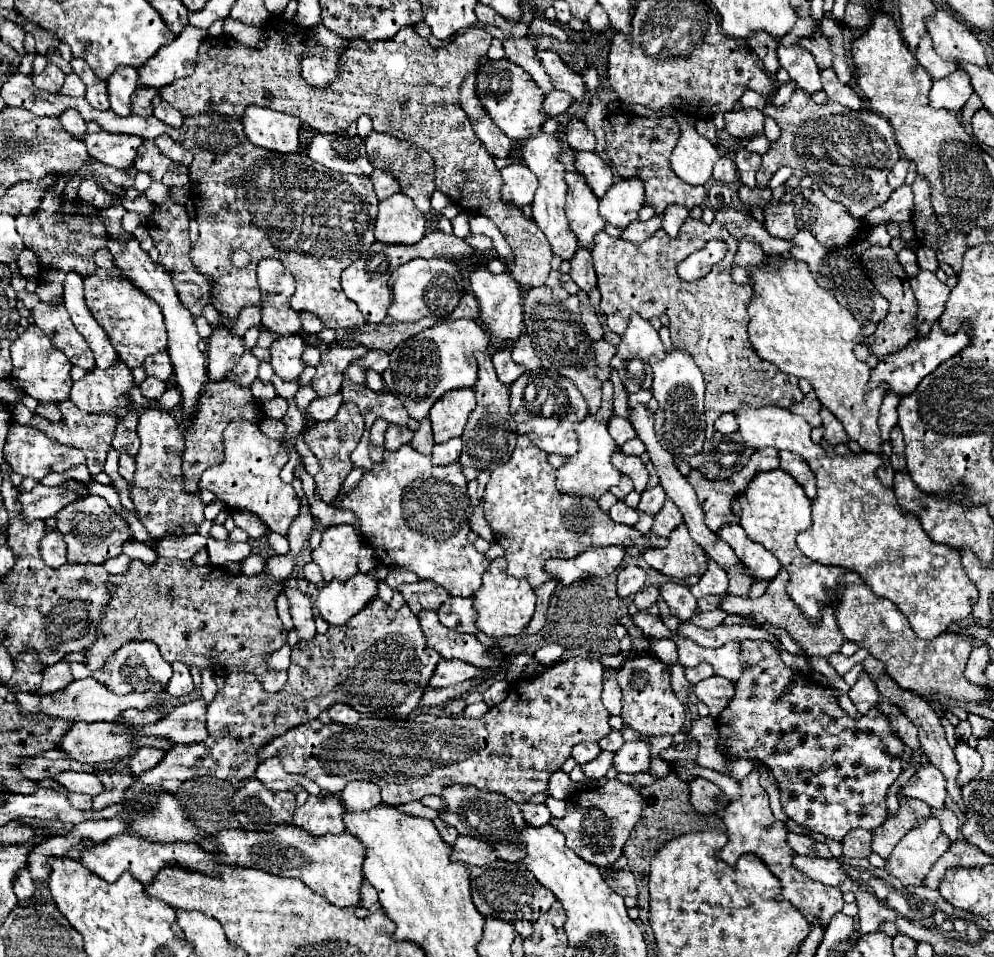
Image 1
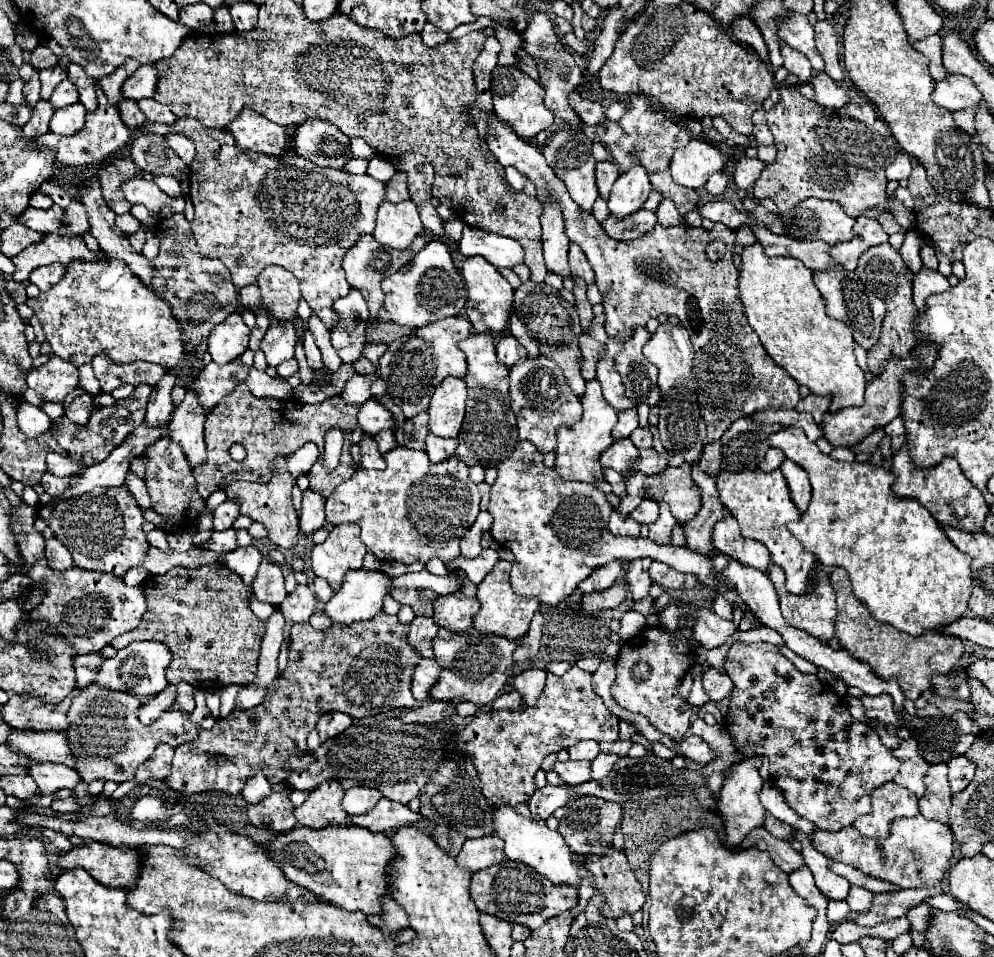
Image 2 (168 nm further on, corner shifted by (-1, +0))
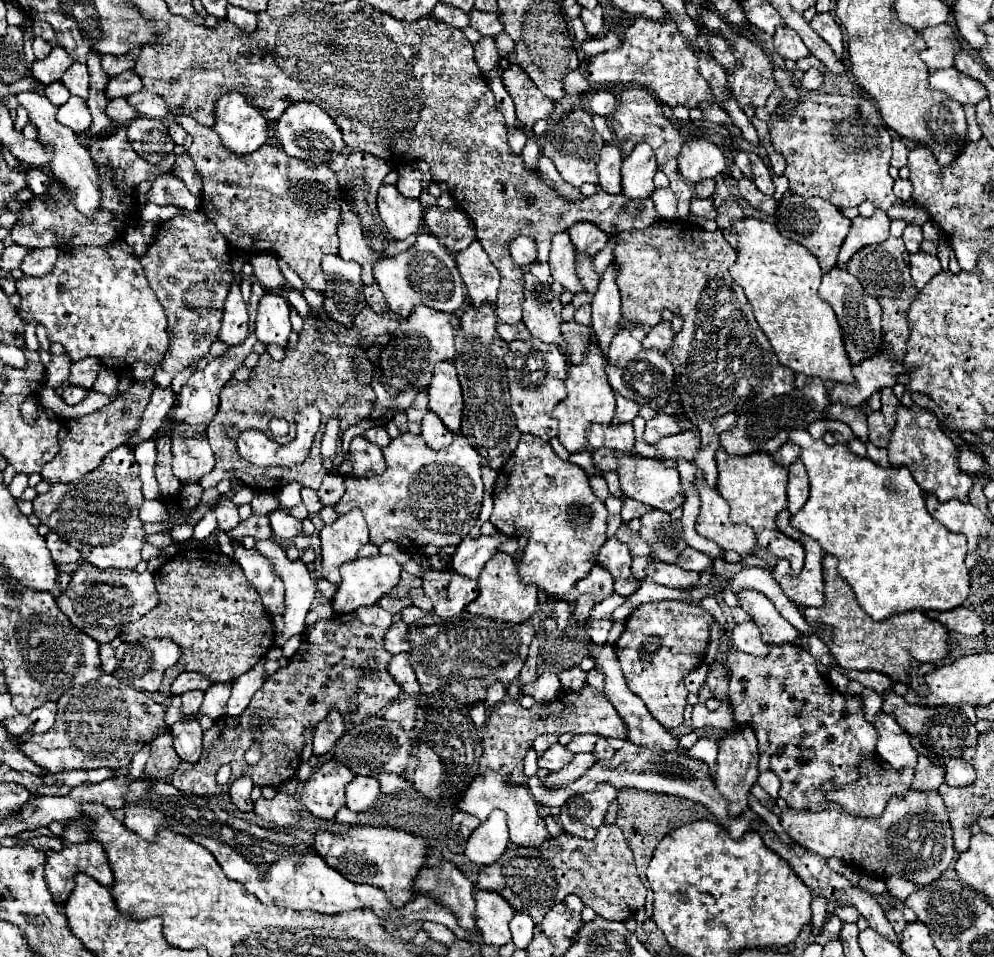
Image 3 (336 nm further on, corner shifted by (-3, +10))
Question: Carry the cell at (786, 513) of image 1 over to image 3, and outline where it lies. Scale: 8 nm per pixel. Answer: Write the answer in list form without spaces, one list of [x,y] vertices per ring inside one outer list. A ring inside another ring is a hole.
[[[718,448],[716,464],[718,464],[716,490],[730,506],[730,520],[746,522],[750,528],[754,528],[758,546],[764,546],[776,558],[788,560],[792,566],[792,574],[798,574],[804,564],[804,548],[800,548],[800,542],[780,534],[776,528],[776,514],[786,508],[788,470],[772,462],[772,456],[768,452],[754,452],[748,456],[728,456],[724,448]]]

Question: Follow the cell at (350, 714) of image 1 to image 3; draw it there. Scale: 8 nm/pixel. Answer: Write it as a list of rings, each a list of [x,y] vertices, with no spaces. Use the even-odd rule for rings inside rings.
[[[336,710],[328,712],[328,716],[314,730],[314,756],[318,758],[324,756],[336,744],[336,740],[344,734],[344,730],[346,730],[346,724],[340,712]]]

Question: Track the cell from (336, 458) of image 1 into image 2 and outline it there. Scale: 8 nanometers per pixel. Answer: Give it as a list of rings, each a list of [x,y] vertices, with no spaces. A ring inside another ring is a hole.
[[[242,382],[238,384],[238,388],[226,394],[206,416],[204,436],[208,446],[208,458],[204,464],[192,470],[196,478],[196,488],[202,498],[208,498],[214,490],[220,488],[222,482],[236,482],[236,480],[266,482],[266,478],[270,478],[270,466],[276,456],[288,456],[306,442],[314,442],[320,450],[324,450],[324,436],[328,434],[330,428],[338,426],[344,432],[344,448],[342,448],[340,464],[336,466],[334,472],[326,472],[322,458],[318,458],[318,462],[310,470],[310,488],[322,494],[324,498],[328,498],[336,486],[350,480],[352,474],[356,472],[350,454],[352,448],[350,436],[352,430],[356,428],[356,414],[358,414],[358,406],[346,404],[340,396],[334,396],[322,404],[302,404],[296,398],[288,398],[288,400],[256,398]],[[234,442],[246,446],[246,450],[252,454],[252,462],[234,462],[230,458],[228,448]]]

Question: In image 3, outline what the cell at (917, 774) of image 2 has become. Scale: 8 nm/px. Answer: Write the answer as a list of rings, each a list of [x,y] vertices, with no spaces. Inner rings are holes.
[[[878,712],[872,720],[872,726],[878,730],[876,752],[882,760],[886,760],[896,770],[916,764],[918,754],[908,744],[908,734],[900,728],[892,714]]]

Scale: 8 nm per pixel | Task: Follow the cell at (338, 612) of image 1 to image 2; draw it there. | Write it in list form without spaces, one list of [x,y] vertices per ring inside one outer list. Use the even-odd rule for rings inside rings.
[[[352,570],[352,576],[344,580],[342,588],[326,602],[324,606],[324,614],[336,622],[336,624],[344,624],[344,626],[350,626],[352,622],[358,622],[358,620],[368,620],[368,618],[374,618],[380,610],[382,610],[382,598],[386,596],[390,588],[390,580],[384,572],[378,572],[378,570]]]

